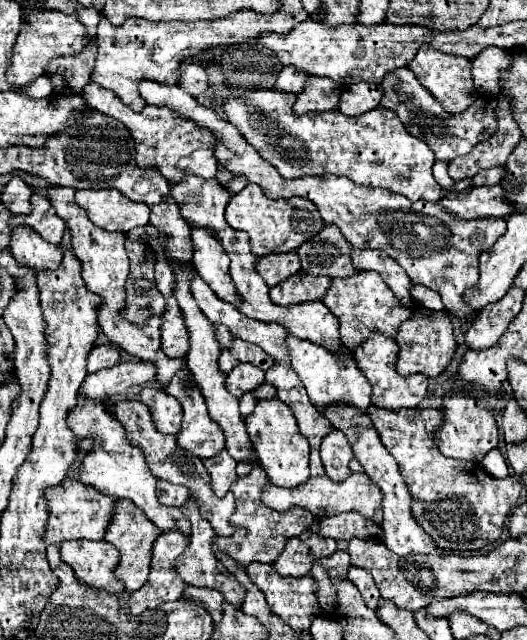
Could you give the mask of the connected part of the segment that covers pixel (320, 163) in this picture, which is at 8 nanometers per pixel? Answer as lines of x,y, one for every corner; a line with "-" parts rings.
257,89
251,93
245,93
241,97
227,97
223,101
223,109
227,115
227,121
233,123
239,133
247,139
249,145
255,147
255,151
271,163
283,179
299,179
305,175
345,175
357,185
365,187
379,187
387,189
391,193
399,193
411,201
439,201
443,195
443,189
433,179
433,163
435,155
429,149
427,143
407,133
403,123
397,119
397,115
385,107
377,107
373,111
367,111
359,117
347,117
341,111
309,111
303,115
293,113
293,103
297,101
297,95
285,95
277,89

